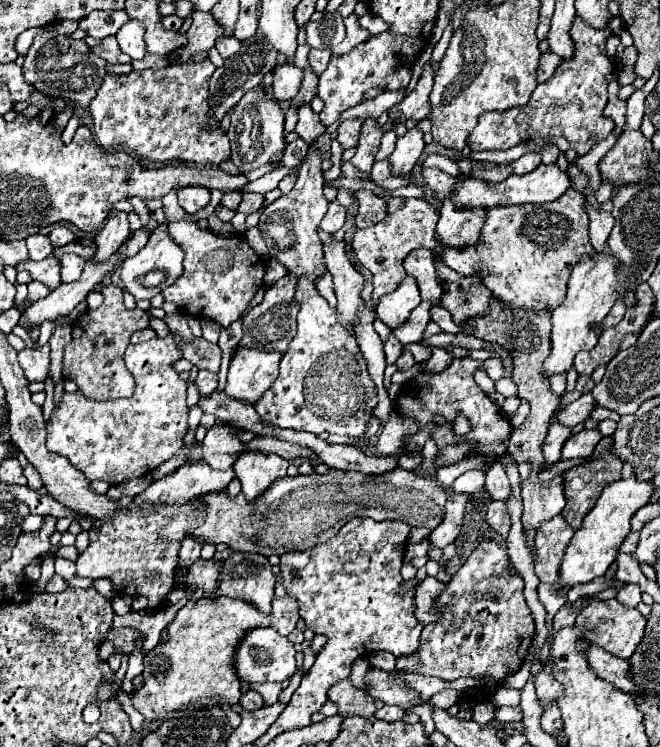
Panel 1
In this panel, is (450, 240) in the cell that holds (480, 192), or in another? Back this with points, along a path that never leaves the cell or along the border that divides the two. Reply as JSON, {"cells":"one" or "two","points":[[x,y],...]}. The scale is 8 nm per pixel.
{"cells":"two","points":[[443,202],[447,198],[452,198],[456,206],[461,206],[462,208],[483,207],[487,210]]}

